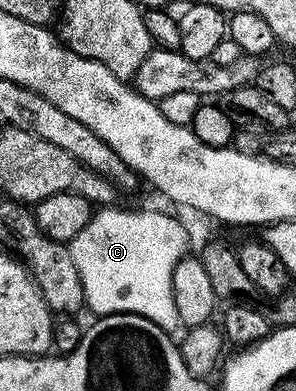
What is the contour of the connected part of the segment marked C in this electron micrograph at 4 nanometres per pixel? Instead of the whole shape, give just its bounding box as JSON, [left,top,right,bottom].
[68,206,191,333]

